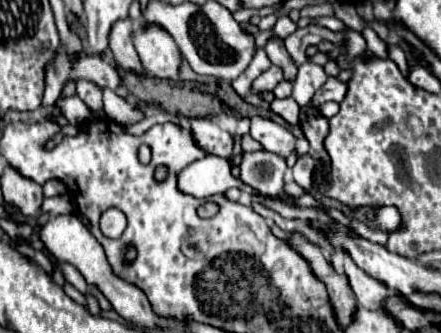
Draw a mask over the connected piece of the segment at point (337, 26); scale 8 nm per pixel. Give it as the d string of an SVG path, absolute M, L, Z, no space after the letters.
M321 17L314 20L306 20L306 26L308 26L310 23L316 23L323 27L326 27L334 32L340 32L346 30L346 26L342 21L340 21L337 17Z

